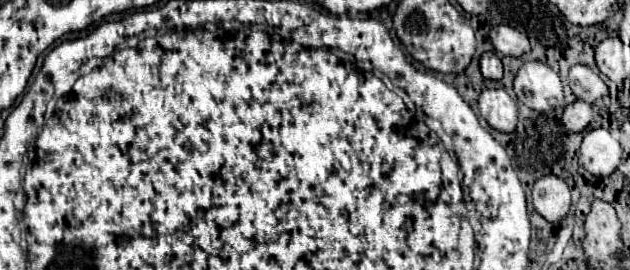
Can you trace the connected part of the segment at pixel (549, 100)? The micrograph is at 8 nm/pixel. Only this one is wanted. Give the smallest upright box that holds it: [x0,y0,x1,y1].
[513,61,563,113]

